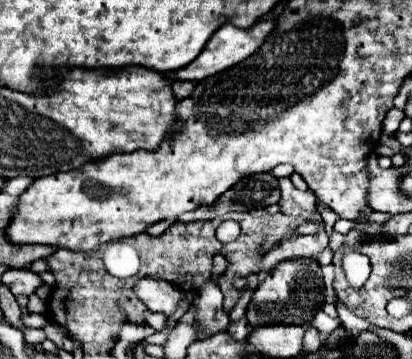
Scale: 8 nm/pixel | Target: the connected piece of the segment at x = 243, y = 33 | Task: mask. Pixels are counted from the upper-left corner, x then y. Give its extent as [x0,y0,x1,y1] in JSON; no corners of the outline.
[170,19,276,81]

